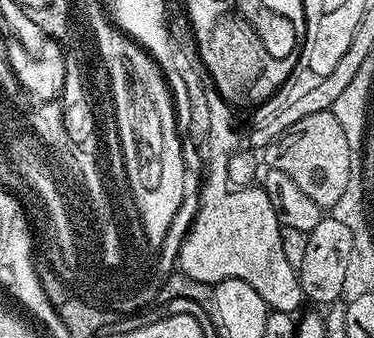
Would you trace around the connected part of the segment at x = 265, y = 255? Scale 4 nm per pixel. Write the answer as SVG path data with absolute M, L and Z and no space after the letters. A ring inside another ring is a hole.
M196 53L190 54L180 68L183 77L204 97L210 123L206 155L211 163L206 182L200 188L198 213L183 241L177 264L181 272L200 281L217 283L224 279L244 279L244 283L248 283L248 287L253 287L256 295L264 299L267 309L276 313L297 314L304 305L298 271L292 269L284 256L282 226L278 224L276 211L272 211L272 203L268 203L268 195L254 183L246 188L235 188L226 177L225 163L238 147L235 110L216 91L208 69Z

